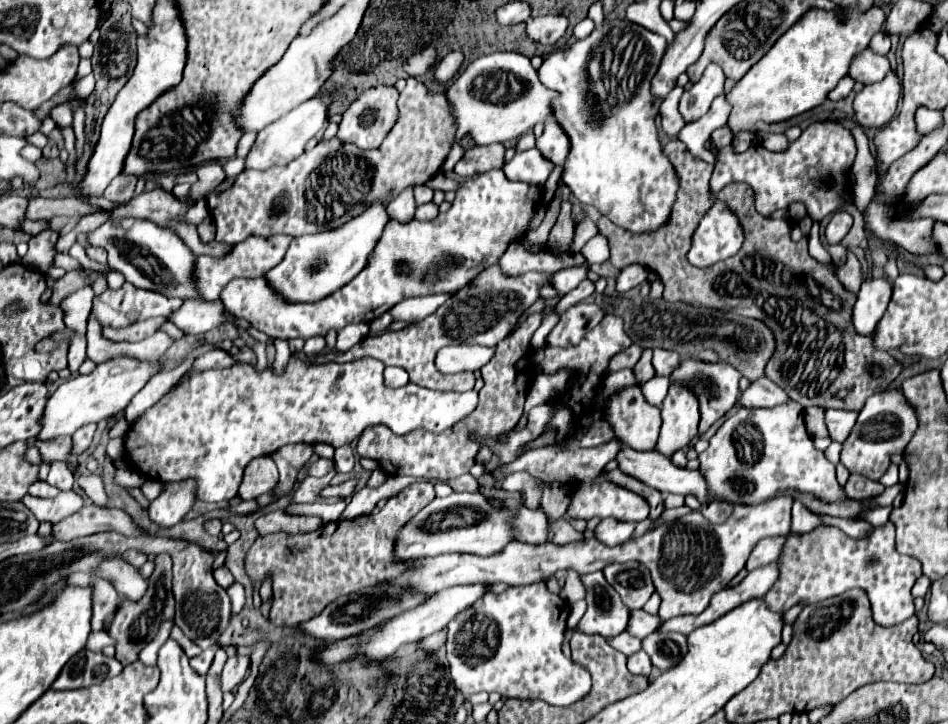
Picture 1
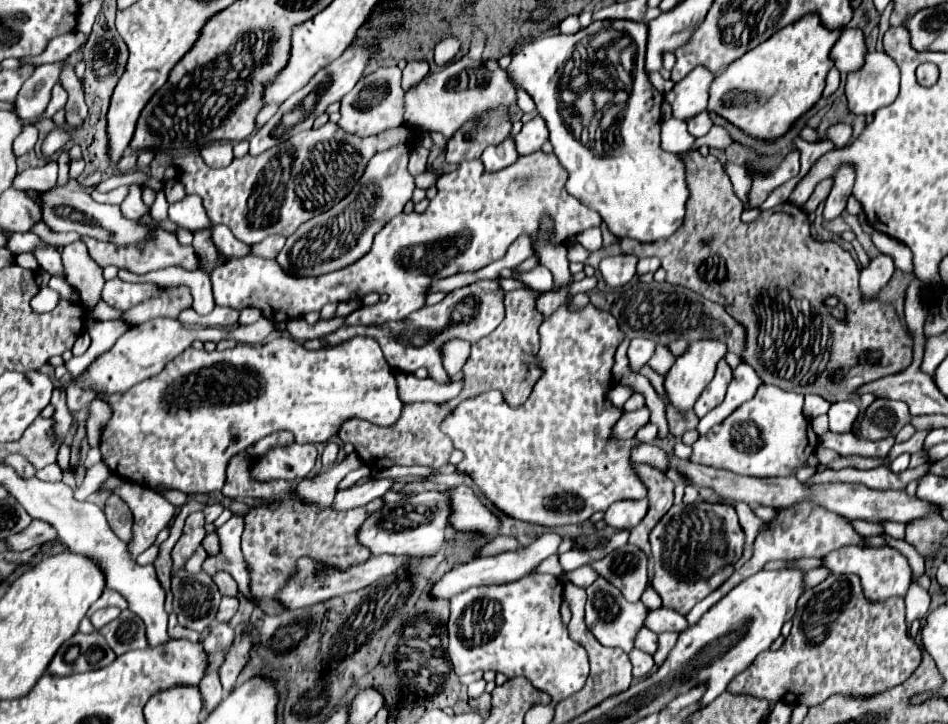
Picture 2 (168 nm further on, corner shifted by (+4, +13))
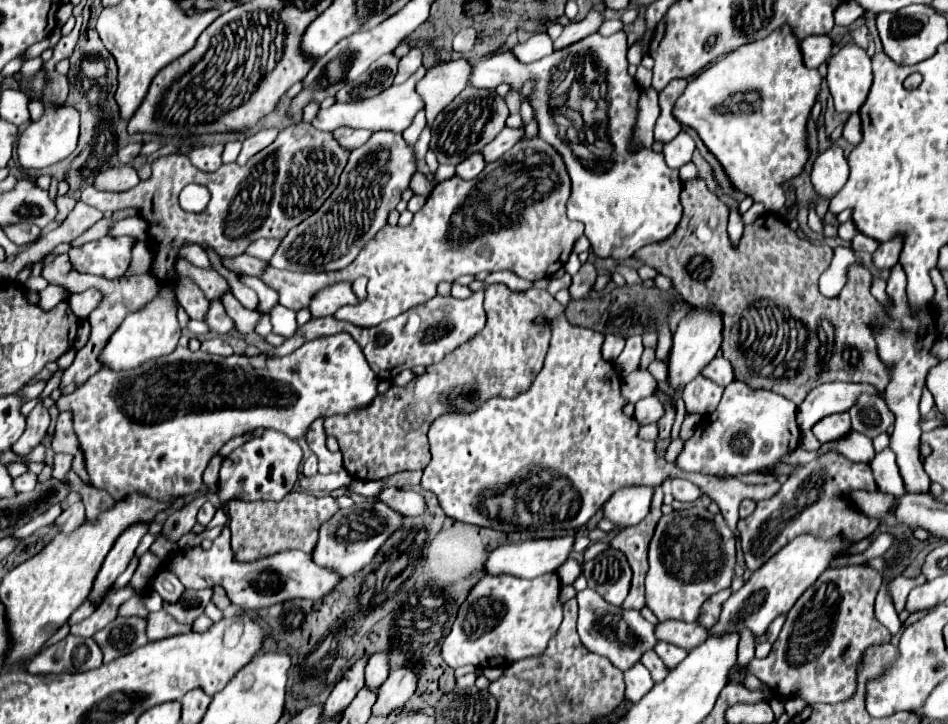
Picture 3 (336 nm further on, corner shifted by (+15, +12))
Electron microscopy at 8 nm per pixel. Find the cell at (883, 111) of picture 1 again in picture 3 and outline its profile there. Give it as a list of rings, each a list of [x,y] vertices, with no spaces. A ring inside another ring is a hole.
[[[846,44],[830,58],[826,80],[836,110],[846,114],[858,112],[872,88],[870,56],[858,44]]]

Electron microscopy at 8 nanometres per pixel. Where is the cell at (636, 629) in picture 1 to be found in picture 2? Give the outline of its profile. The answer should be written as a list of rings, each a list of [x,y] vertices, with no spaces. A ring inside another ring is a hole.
[[[657,609],[657,611],[649,611],[649,617],[647,617],[647,629],[655,631],[655,633],[665,633],[665,631],[675,631],[675,633],[681,633],[689,627],[687,619],[679,613],[675,613],[673,609]]]

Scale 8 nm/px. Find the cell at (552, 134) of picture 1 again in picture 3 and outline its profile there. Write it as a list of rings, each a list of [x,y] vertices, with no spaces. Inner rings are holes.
[[[520,126],[520,128],[504,128],[504,130],[482,150],[486,162],[494,162],[496,158],[502,158],[516,142],[520,142],[520,138],[524,138],[524,126]]]

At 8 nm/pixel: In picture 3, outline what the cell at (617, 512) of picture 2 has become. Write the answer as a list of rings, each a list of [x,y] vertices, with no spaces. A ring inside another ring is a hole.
[[[622,488],[604,504],[604,518],[620,528],[636,526],[650,508],[654,488]]]

